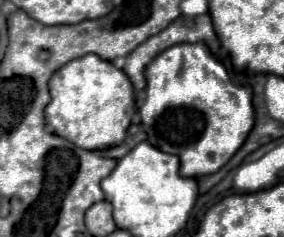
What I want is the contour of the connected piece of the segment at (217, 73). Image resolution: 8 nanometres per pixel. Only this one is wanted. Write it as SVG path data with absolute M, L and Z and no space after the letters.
M204 42L166 48L146 66L144 74L146 98L138 112L148 142L180 158L180 176L198 178L218 172L254 126L252 88L234 84Z

